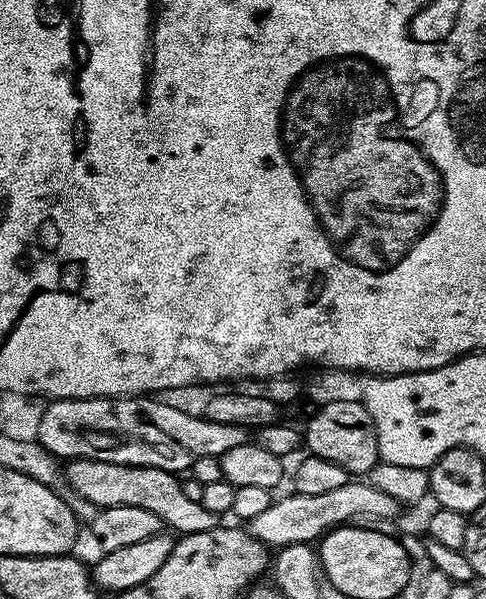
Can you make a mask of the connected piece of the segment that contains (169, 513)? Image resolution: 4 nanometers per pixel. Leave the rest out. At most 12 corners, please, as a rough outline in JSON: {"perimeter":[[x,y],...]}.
{"perimeter":[[74,459],[70,490],[98,509],[134,505],[180,535],[217,515],[166,469]]}

